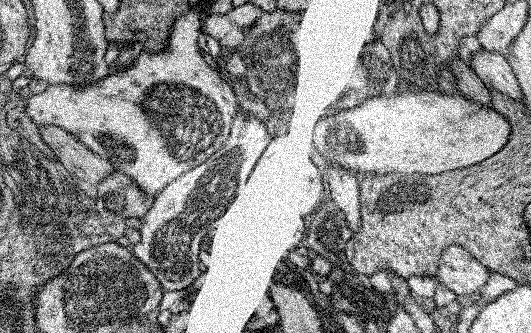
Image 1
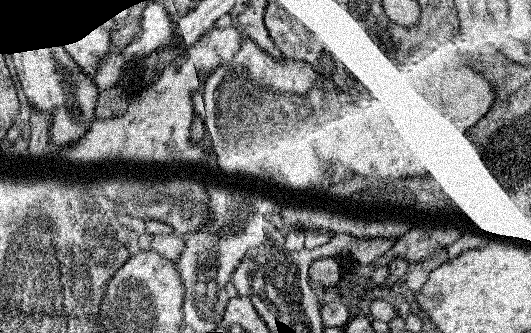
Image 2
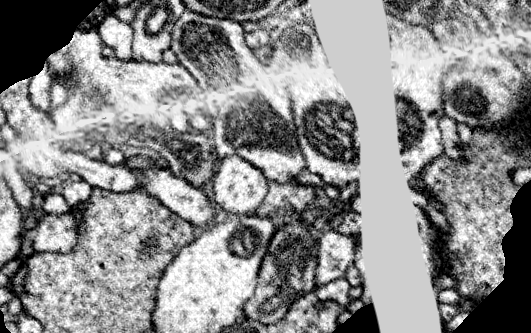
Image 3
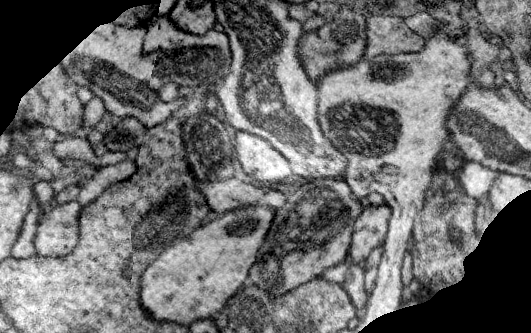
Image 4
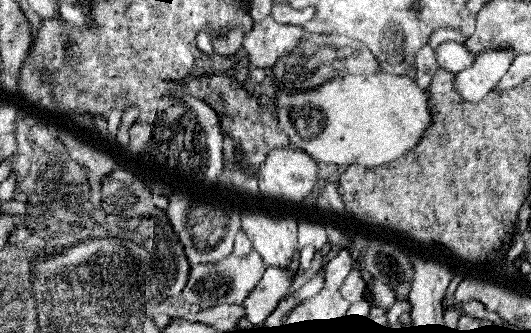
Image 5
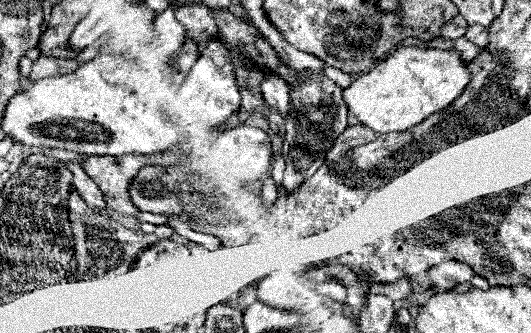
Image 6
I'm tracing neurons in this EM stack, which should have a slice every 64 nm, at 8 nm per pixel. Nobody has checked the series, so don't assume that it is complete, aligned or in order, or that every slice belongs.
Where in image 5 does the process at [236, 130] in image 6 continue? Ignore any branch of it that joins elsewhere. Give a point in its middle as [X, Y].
[286, 180]

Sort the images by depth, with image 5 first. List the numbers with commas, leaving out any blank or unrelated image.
5, 3, 1, 4, 2, 6

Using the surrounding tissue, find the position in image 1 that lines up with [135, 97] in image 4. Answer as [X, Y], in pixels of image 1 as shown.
[330, 319]

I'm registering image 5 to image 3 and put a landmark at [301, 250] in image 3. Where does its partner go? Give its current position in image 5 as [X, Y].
[281, 70]

